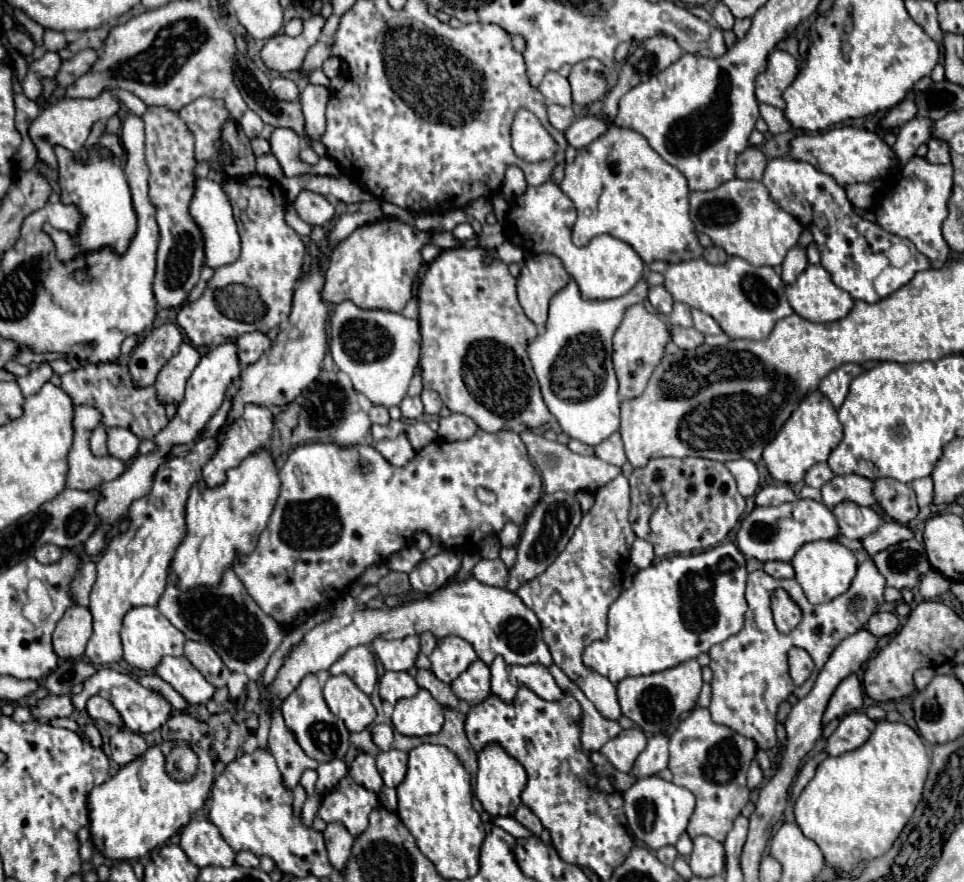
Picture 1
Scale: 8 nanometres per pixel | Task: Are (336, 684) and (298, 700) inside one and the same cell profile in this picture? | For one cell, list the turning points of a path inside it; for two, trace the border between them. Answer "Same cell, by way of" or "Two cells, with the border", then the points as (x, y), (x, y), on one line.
Two cells, with the border (323, 681), (323, 697), (331, 713), (342, 719), (350, 732)

